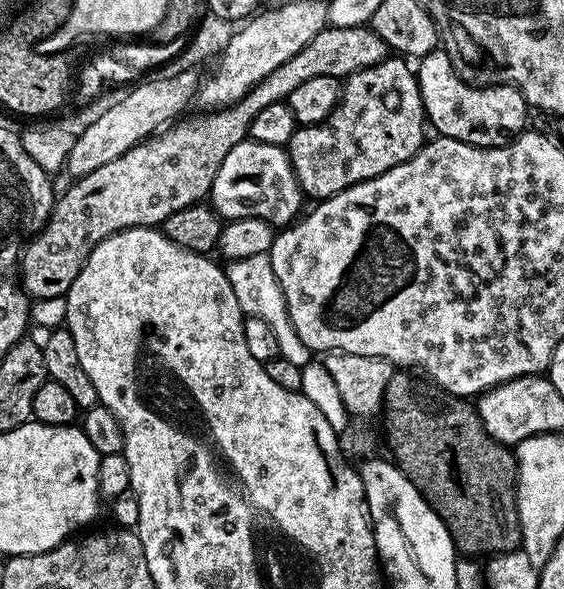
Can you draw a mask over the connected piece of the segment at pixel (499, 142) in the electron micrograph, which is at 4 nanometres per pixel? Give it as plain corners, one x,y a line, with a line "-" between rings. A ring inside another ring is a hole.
443,49
430,51
422,56
417,63
417,78
419,81
419,92
426,118
436,127
440,136
457,141
471,143
474,147
504,147
511,142
516,135
524,130
523,122
527,119
529,108
523,99
519,88
510,85
469,85
468,80
451,64
449,56

